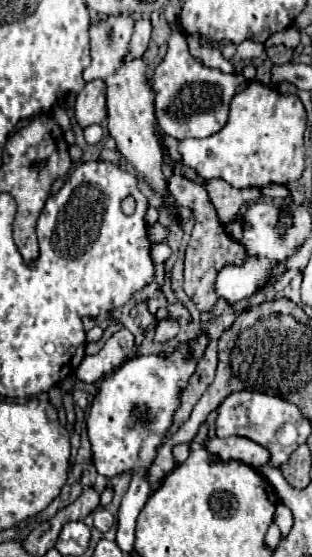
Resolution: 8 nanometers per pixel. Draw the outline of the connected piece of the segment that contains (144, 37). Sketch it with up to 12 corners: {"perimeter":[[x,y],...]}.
{"perimeter":[[150,18],[136,22],[130,40],[130,56],[136,58],[146,52],[150,34]]}

